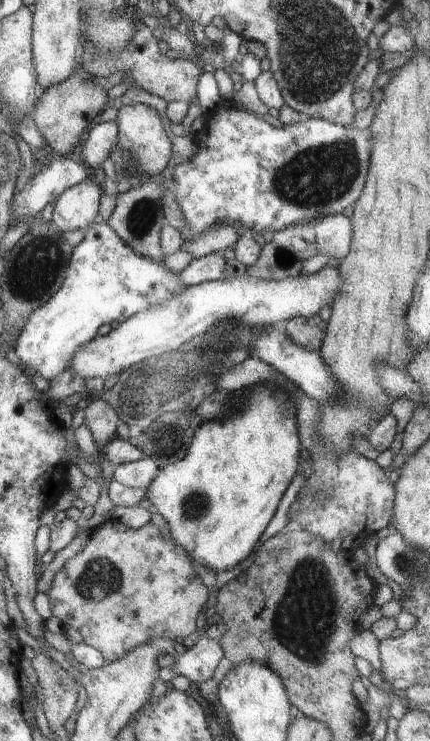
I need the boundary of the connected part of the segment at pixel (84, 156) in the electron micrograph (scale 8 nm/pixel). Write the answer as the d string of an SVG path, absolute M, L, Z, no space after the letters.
M117 121L98 124L90 133L85 134L86 143L76 158L91 172L97 169L118 145L118 132Z

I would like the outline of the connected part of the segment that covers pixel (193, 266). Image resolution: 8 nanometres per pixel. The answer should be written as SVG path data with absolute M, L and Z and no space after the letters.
M218 251L194 258L182 272L179 272L180 283L188 286L222 279L226 261L224 255L224 251Z

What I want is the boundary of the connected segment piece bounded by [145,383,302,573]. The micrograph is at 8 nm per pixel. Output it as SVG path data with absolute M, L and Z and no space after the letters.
M260 383L246 388L242 395L245 396L245 404L242 407L238 407L236 411L233 411L233 414L229 415L228 419L219 422L204 421L198 423L198 436L195 436L193 439L194 442L192 442L188 453L179 462L170 464L160 470L159 475L145 490L145 499L156 506L158 513L164 517L167 526L170 527L171 540L185 551L185 554L191 561L198 562L198 565L209 568L216 573L233 569L233 567L243 562L253 552L268 523L275 515L280 500L291 487L291 481L299 467L298 461L302 450L297 432L297 411L295 410L295 404L290 401L289 395L286 395L283 389L274 386L273 383Z

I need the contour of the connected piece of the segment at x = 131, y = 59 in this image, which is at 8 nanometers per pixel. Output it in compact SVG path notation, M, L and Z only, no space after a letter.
M137 22L132 41L124 50L118 53L98 51L88 43L88 45L81 47L80 64L88 74L104 78L108 78L110 74L117 70L128 69L130 74L125 76L122 81L128 81L133 86L148 90L148 92L159 96L167 103L183 101L188 104L198 104L197 87L202 74L200 65L190 58L170 60L162 54L164 51L164 45L153 36L149 28L141 22Z

